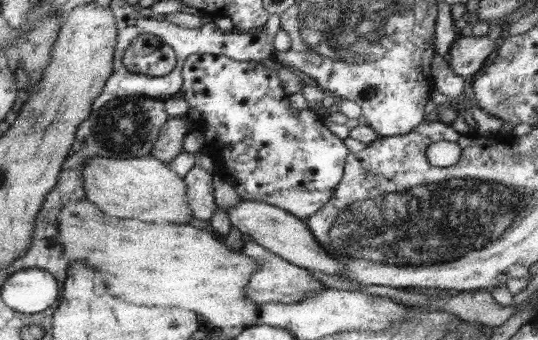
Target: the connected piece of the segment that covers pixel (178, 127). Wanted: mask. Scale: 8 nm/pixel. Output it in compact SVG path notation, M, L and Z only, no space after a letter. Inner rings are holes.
M169 117L161 127L159 137L153 142L151 157L169 164L175 156L184 151L183 139L190 132L187 117Z

